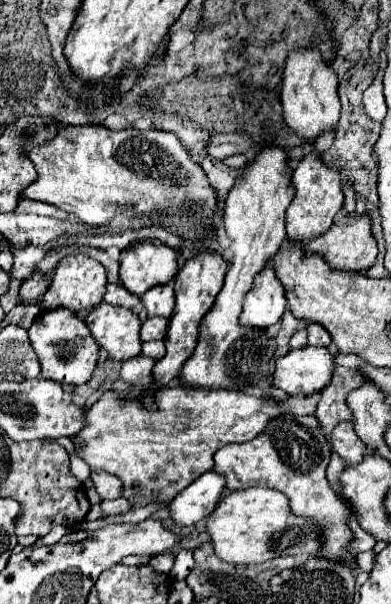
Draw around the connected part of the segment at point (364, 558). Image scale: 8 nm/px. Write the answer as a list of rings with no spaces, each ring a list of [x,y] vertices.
[[[373,550],[359,553],[356,562],[361,571],[370,572],[373,568],[375,554]]]

